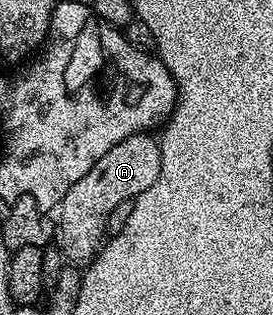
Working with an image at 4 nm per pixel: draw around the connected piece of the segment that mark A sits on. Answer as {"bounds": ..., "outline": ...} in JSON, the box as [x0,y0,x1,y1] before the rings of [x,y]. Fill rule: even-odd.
{"bounds":[56,133,162,267],"outline":[[[137,133],[112,147],[84,175],[84,179],[72,183],[68,195],[56,210],[56,244],[63,258],[75,267],[85,266],[94,260],[107,236],[108,215],[120,203],[133,201],[160,175],[162,146],[157,136],[150,133]],[[58,216],[58,217],[57,217]]]}

